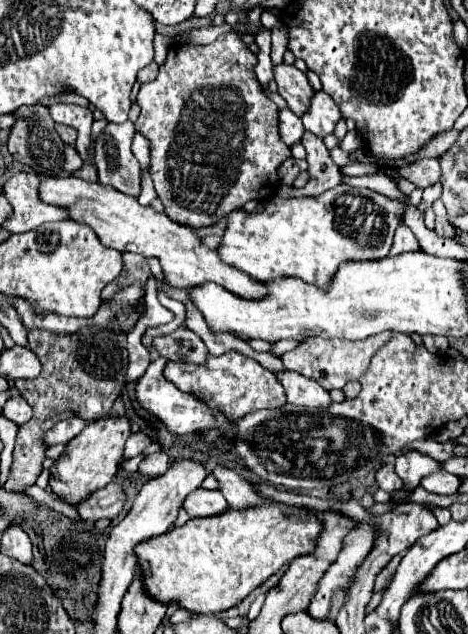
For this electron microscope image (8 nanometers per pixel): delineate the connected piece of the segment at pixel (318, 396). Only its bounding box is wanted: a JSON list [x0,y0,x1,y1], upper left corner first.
[275,370,331,406]

